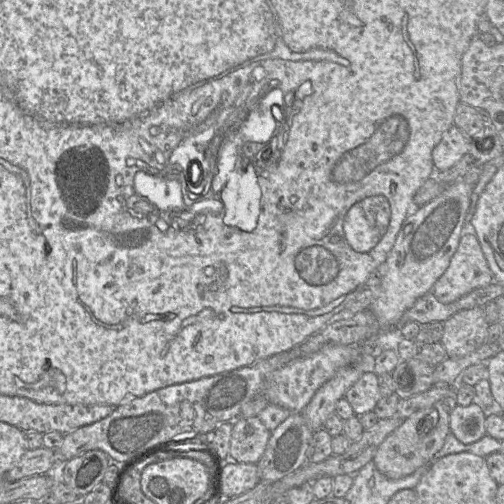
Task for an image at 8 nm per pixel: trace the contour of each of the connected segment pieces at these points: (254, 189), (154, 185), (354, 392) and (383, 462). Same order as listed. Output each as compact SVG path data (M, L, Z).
M254 165L231 171L218 196L224 206L224 224L246 232L255 229L260 214L261 189Z
M138 172L134 178L134 189L150 203L162 211L180 211L183 209L184 188L181 196L170 196L163 192L162 176Z
M366 371L344 394L355 415L373 411L382 398L378 384L378 375Z
M440 402L413 413L377 447L372 462L389 479L400 479L428 464L443 447L450 431L449 415Z

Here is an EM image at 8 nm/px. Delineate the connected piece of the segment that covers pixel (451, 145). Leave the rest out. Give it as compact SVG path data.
M452 125L432 151L436 171L445 171L455 166L468 152L471 138Z

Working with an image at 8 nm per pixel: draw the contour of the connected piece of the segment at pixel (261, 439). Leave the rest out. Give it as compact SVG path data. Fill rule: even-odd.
M257 416L237 418L232 429L229 460L257 463L263 455L271 432Z

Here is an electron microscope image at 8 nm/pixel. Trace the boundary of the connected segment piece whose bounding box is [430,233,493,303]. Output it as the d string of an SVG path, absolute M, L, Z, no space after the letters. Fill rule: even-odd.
M467 233L461 236L448 268L430 292L441 303L451 303L492 282L493 274L478 238L475 233Z

